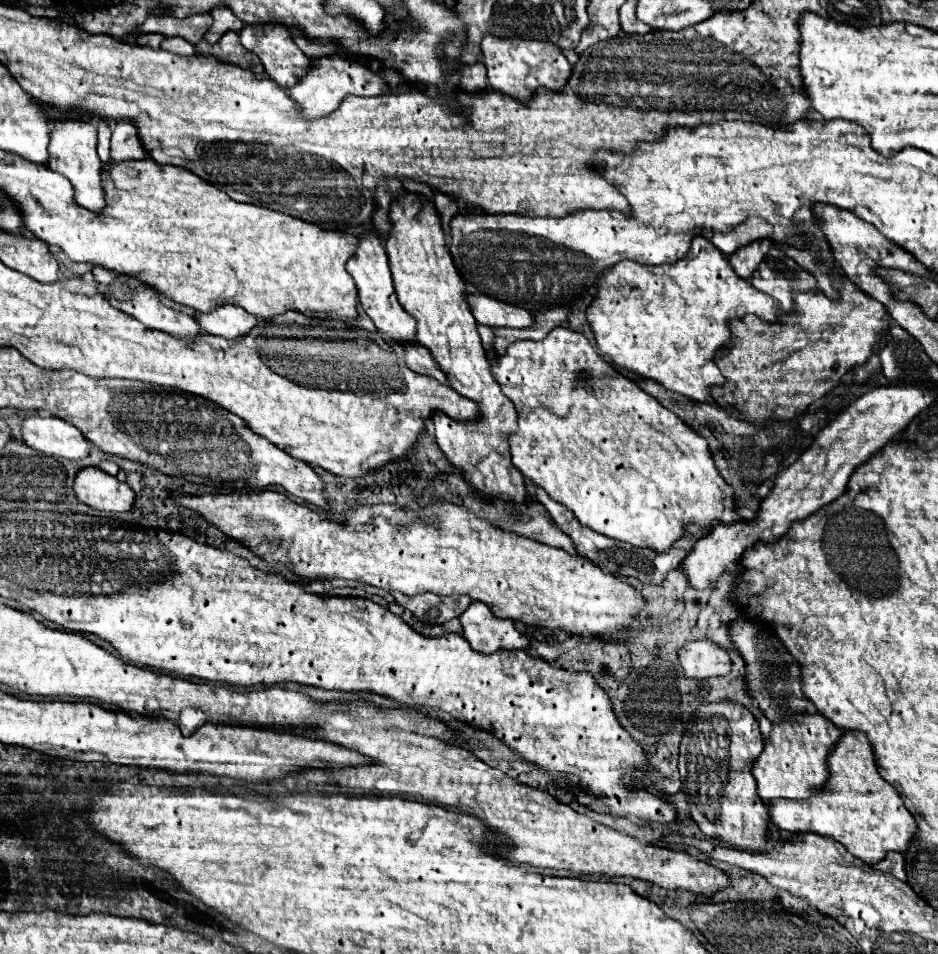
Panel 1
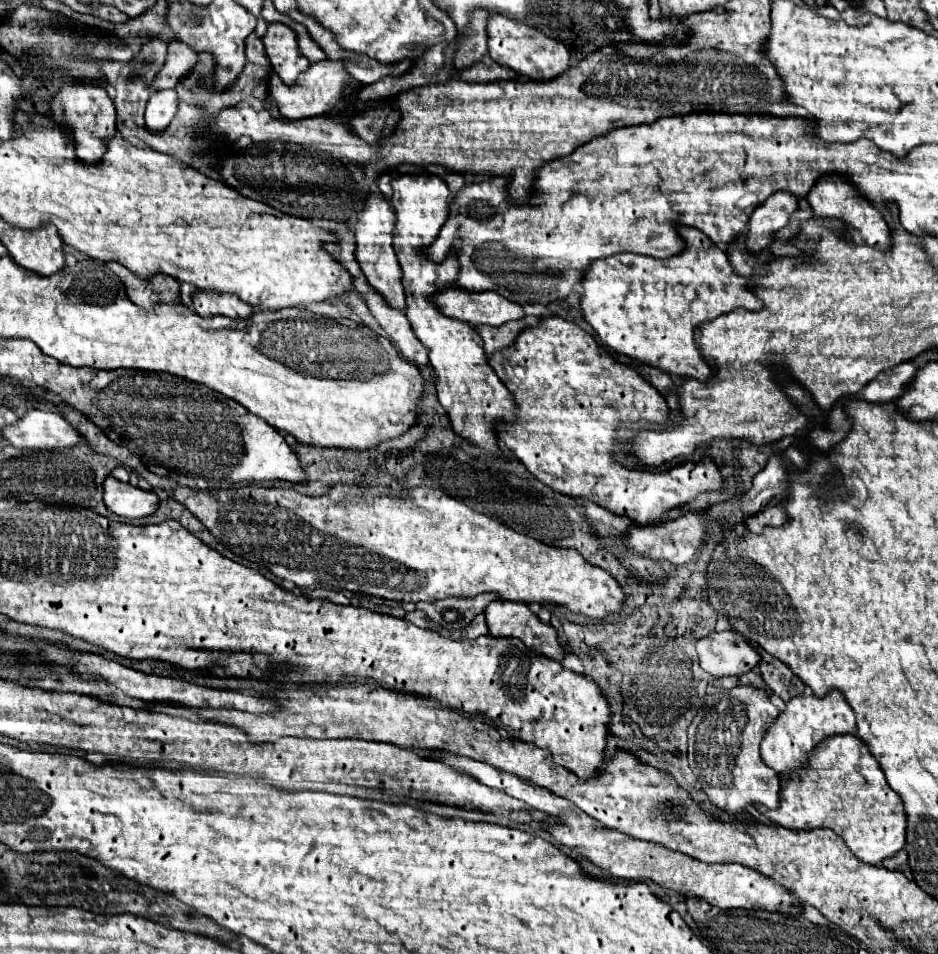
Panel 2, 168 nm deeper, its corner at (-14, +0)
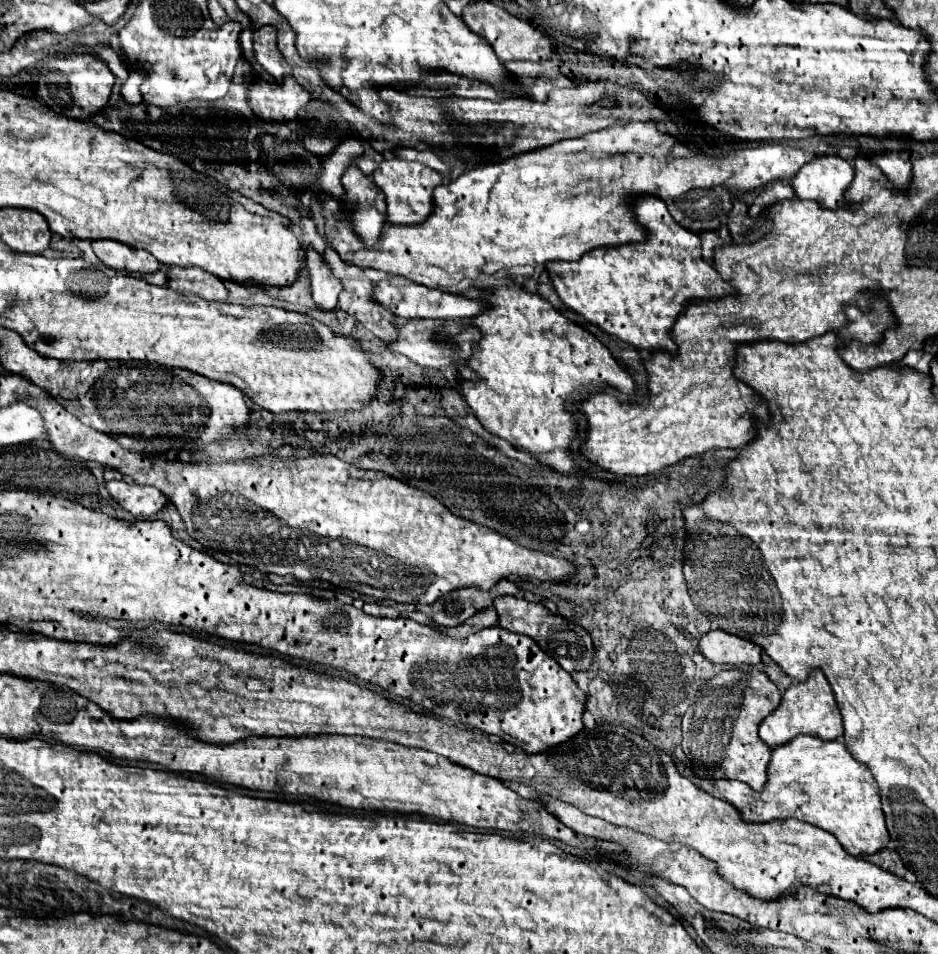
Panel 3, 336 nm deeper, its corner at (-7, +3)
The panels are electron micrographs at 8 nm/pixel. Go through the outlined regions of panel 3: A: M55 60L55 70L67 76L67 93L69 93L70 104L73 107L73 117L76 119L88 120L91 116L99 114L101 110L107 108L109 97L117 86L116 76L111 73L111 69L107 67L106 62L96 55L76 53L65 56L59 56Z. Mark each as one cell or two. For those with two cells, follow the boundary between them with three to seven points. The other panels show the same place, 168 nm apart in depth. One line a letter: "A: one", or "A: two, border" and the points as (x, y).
A: one

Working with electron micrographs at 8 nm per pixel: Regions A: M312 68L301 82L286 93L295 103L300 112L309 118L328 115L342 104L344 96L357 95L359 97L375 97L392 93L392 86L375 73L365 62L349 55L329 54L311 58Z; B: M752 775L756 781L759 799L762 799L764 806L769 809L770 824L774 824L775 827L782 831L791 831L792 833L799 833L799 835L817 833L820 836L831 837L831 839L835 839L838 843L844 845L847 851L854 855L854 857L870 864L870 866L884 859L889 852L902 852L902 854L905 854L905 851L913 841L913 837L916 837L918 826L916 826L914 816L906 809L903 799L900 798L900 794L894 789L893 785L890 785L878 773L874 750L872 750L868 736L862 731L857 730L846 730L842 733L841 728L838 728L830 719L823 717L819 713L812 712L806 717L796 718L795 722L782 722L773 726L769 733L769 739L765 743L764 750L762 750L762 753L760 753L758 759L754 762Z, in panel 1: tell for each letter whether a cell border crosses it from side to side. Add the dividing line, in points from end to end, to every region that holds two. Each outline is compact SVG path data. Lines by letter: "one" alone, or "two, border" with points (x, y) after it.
A: one
B: two, border (843, 733), (828, 755), (829, 775), (821, 792), (807, 798), (776, 797), (770, 809)

